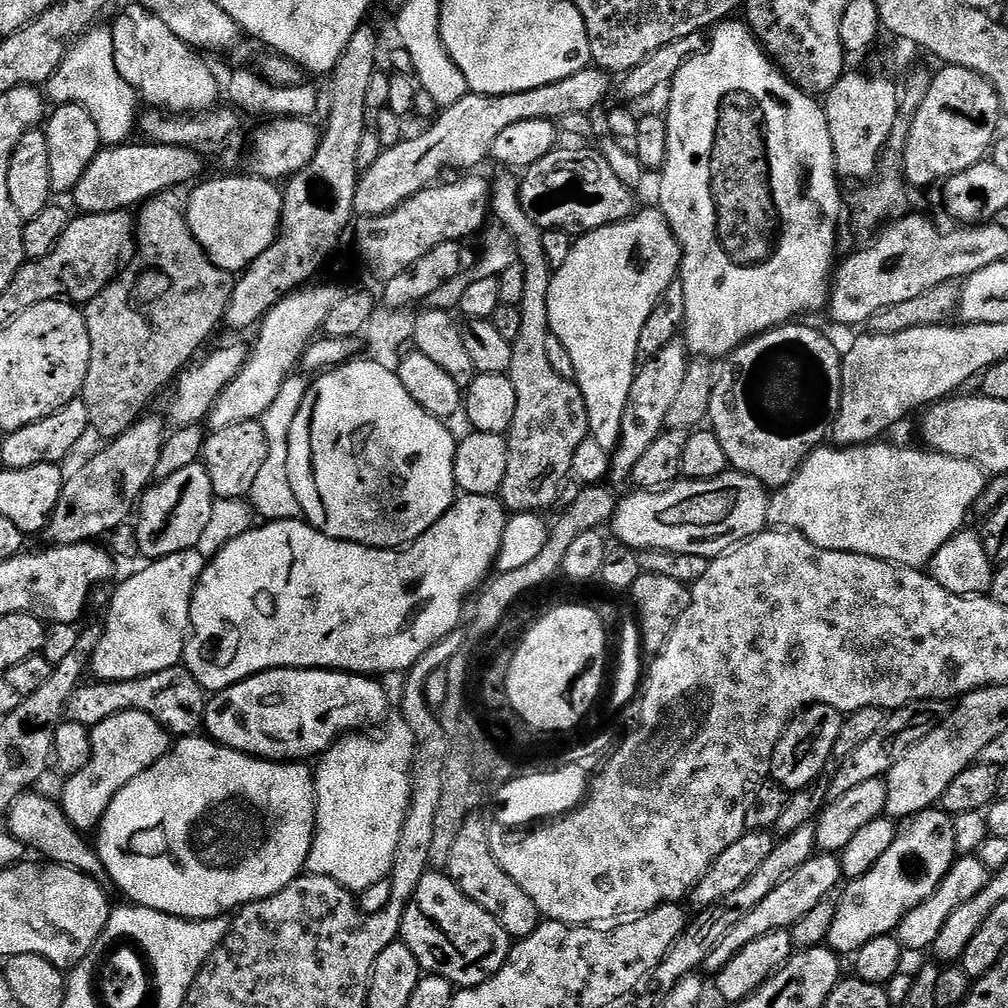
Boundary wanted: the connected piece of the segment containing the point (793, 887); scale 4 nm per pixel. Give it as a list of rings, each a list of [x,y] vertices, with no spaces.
[[[820,852],[811,856],[806,863],[798,866],[786,879],[778,882],[778,886],[774,886],[774,890],[770,890],[770,894],[766,894],[766,898],[762,898],[762,902],[758,902],[721,938],[719,955],[722,954],[721,957],[724,958],[733,956],[739,948],[754,942],[754,938],[758,938],[762,934],[773,932],[779,928],[791,929],[792,923],[802,914],[806,914],[806,910],[810,910],[810,906],[818,906],[818,902],[829,899],[841,887],[841,884],[842,873],[839,855]]]

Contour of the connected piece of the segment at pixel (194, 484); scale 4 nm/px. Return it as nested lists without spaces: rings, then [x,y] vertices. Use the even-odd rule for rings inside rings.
[[[203,463],[182,466],[178,474],[153,483],[138,501],[140,517],[136,520],[136,544],[145,561],[161,560],[170,554],[196,548],[202,532],[210,521],[214,501],[210,474]]]

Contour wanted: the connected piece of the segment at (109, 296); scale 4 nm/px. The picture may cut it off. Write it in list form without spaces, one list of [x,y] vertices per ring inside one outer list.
[[[218,266],[210,270],[216,282],[216,290],[208,296],[202,296],[198,286],[196,290],[186,290],[182,284],[174,284],[168,292],[168,298],[162,300],[162,306],[148,312],[136,312],[136,300],[128,300],[128,290],[134,284],[134,276],[122,278],[117,275],[93,300],[83,305],[84,321],[90,330],[90,370],[86,370],[86,382],[82,399],[88,408],[88,423],[93,433],[105,436],[111,442],[121,436],[131,424],[145,413],[144,407],[164,387],[171,385],[185,368],[197,359],[196,351],[212,336],[216,327],[221,327],[228,303],[232,297],[234,276],[231,272],[223,272]]]

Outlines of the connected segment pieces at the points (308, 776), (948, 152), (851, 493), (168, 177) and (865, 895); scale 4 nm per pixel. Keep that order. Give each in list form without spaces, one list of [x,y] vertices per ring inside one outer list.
[[[200,734],[177,739],[167,754],[158,762],[154,762],[154,766],[150,766],[142,774],[138,774],[134,782],[118,790],[114,802],[110,802],[106,814],[100,819],[98,851],[100,861],[104,863],[104,869],[108,872],[108,880],[116,883],[132,899],[129,901],[133,905],[153,908],[187,920],[214,920],[228,914],[224,912],[235,913],[255,900],[265,900],[278,894],[305,871],[312,849],[312,835],[316,833],[316,778],[313,769],[308,767],[304,762],[281,762],[247,756],[244,752],[222,746]]]
[[[944,66],[939,70],[932,77],[929,93],[918,108],[906,138],[902,173],[916,190],[927,184],[939,185],[948,177],[981,163],[990,141],[997,135],[996,119],[1002,116],[996,92],[984,77],[965,68]]]
[[[884,442],[813,448],[800,464],[800,469],[771,493],[768,524],[800,532],[814,542],[814,546],[831,552],[857,552],[905,568],[927,565],[934,553],[965,527],[964,519],[972,503],[984,492],[986,473],[973,460],[880,443]]]
[[[125,142],[101,147],[100,153],[86,166],[86,174],[74,193],[81,213],[123,212],[135,209],[160,192],[179,189],[187,180],[195,181],[200,172],[201,153],[195,148],[151,142]]]
[[[933,806],[907,817],[897,827],[890,850],[874,862],[869,872],[843,885],[836,900],[834,922],[830,922],[827,947],[837,954],[854,954],[866,942],[895,933],[901,918],[934,894],[957,859],[954,820],[949,813]]]

